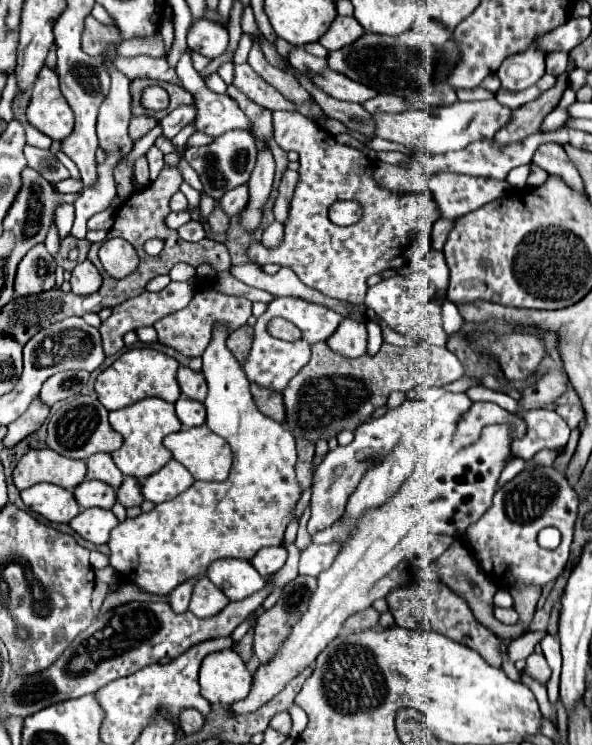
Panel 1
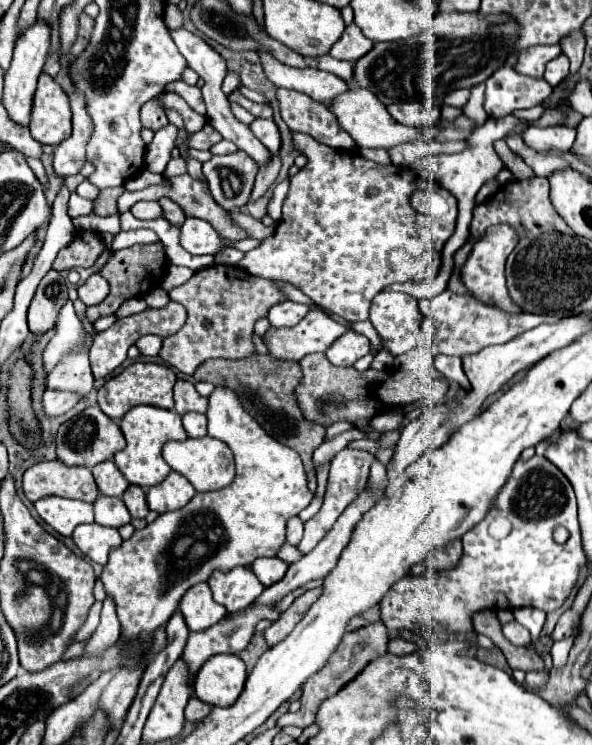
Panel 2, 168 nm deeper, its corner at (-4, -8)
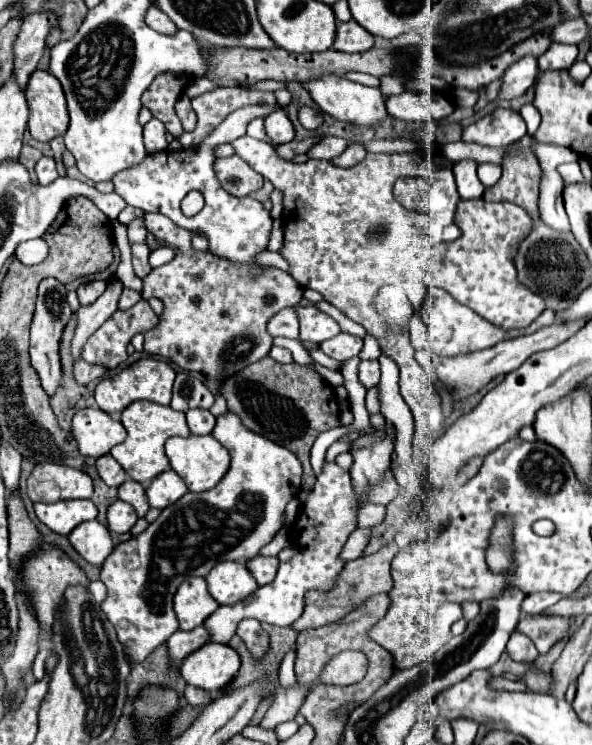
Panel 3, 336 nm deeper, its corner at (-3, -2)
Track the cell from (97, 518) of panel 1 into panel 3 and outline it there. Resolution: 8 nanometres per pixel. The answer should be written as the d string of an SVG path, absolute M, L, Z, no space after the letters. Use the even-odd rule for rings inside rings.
M98 520L78 524L78 528L74 528L74 532L68 538L76 552L96 566L100 566L114 548L114 536L110 528Z

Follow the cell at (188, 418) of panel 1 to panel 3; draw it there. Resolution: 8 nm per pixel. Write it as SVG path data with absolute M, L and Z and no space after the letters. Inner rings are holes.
M188 410L186 420L192 434L210 434L216 424L216 418L210 410Z

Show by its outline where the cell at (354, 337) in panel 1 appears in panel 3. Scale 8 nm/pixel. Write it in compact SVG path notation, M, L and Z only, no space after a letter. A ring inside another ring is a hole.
M340 332L338 336L322 342L320 344L320 350L326 356L338 360L338 362L344 362L344 360L348 360L352 356L358 356L360 350L362 350L362 344L364 344L362 338L352 336L352 334L346 334L346 332Z

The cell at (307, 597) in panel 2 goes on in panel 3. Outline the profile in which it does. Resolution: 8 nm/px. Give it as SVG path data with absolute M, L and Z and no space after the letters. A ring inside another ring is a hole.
M392 542L392 544L386 544L384 548L380 548L376 554L362 556L362 558L346 562L342 572L338 574L338 580L336 580L334 588L330 588L328 592L322 592L322 590L306 592L306 596L304 596L304 612L294 624L290 624L290 628L294 628L296 632L302 632L302 630L308 630L308 628L320 628L320 626L338 622L346 614L350 614L352 610L362 606L368 598L372 598L376 594L386 594L392 588L390 562L392 562L392 558L396 554L398 554L398 546Z

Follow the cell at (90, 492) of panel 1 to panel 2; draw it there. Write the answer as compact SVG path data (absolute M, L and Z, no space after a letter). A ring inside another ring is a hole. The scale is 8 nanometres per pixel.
M101 496L101 498L97 498L97 502L93 506L95 506L95 522L101 526L121 528L131 522L131 514L127 512L121 498Z

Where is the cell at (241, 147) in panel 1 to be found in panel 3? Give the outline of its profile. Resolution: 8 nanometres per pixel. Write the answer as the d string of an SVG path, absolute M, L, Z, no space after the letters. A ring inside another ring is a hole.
M236 154L230 158L216 158L214 172L220 186L236 198L248 196L250 192L262 188L262 182L264 182L264 178L258 172L254 172L250 164L246 164Z

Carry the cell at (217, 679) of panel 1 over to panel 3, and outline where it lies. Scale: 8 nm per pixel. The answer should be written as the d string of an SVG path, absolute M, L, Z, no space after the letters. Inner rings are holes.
M204 644L204 648L196 650L188 656L182 666L180 674L186 684L216 692L226 688L240 670L240 656L228 644Z

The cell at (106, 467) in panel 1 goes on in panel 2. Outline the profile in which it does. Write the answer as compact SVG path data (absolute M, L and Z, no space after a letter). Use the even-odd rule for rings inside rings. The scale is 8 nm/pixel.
M105 460L105 462L97 464L93 468L93 476L95 476L95 482L97 482L101 494L105 494L105 496L117 496L119 498L129 486L129 482L119 472L119 468L115 466L113 460Z

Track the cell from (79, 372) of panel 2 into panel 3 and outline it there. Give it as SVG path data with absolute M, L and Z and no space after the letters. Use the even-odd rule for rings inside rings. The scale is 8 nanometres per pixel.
M114 282L106 288L106 292L90 306L80 306L74 316L76 316L76 332L72 336L70 342L70 354L74 358L74 362L82 360L82 348L86 344L86 340L110 318L112 312L116 312L116 304L122 292L122 284Z

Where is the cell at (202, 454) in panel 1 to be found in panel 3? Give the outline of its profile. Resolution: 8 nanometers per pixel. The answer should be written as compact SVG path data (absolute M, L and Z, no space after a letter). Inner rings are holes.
M190 434L186 438L180 438L180 436L168 438L166 456L170 460L172 470L186 482L190 492L204 492L204 490L214 488L222 480L222 476L228 472L228 466L230 466L228 450L210 434L206 434L206 436Z

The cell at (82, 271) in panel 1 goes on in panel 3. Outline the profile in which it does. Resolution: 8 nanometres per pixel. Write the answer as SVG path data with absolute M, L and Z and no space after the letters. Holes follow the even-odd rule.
M94 280L94 282L88 282L88 284L80 284L78 286L78 298L80 298L80 304L86 306L86 304L92 304L98 296L102 296L102 292L106 290L106 282L102 280Z

